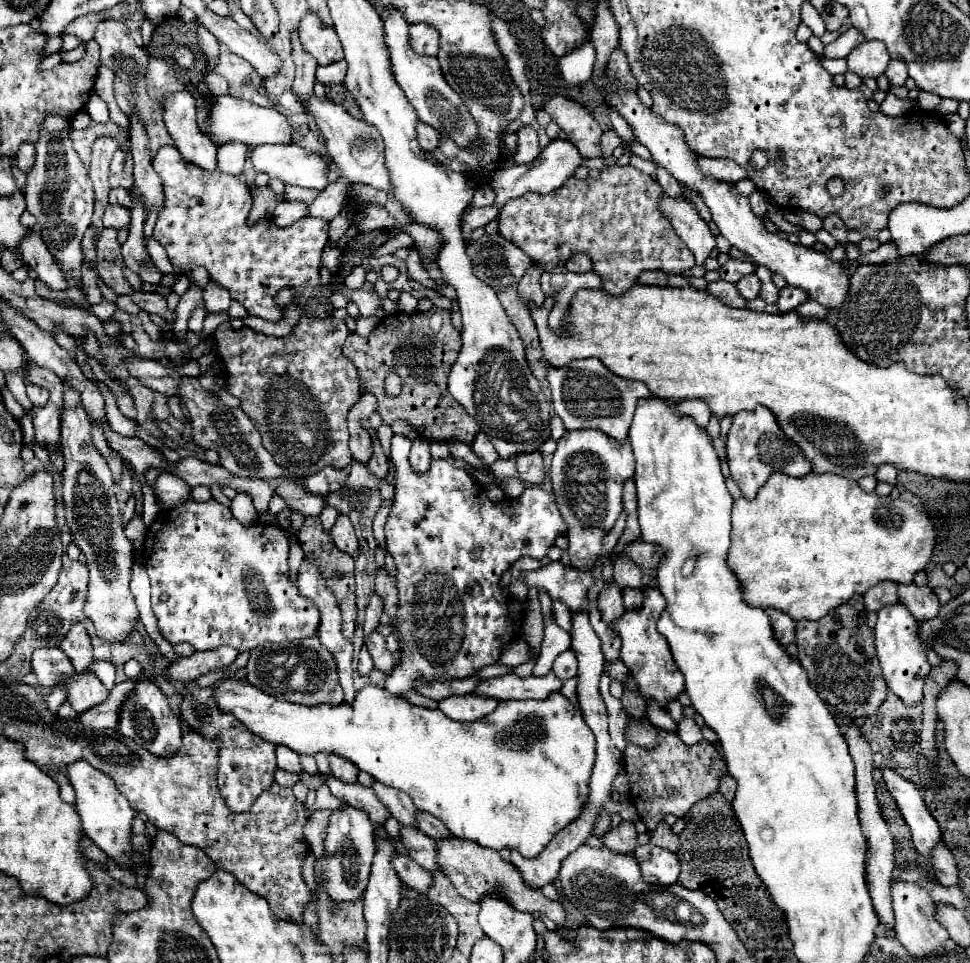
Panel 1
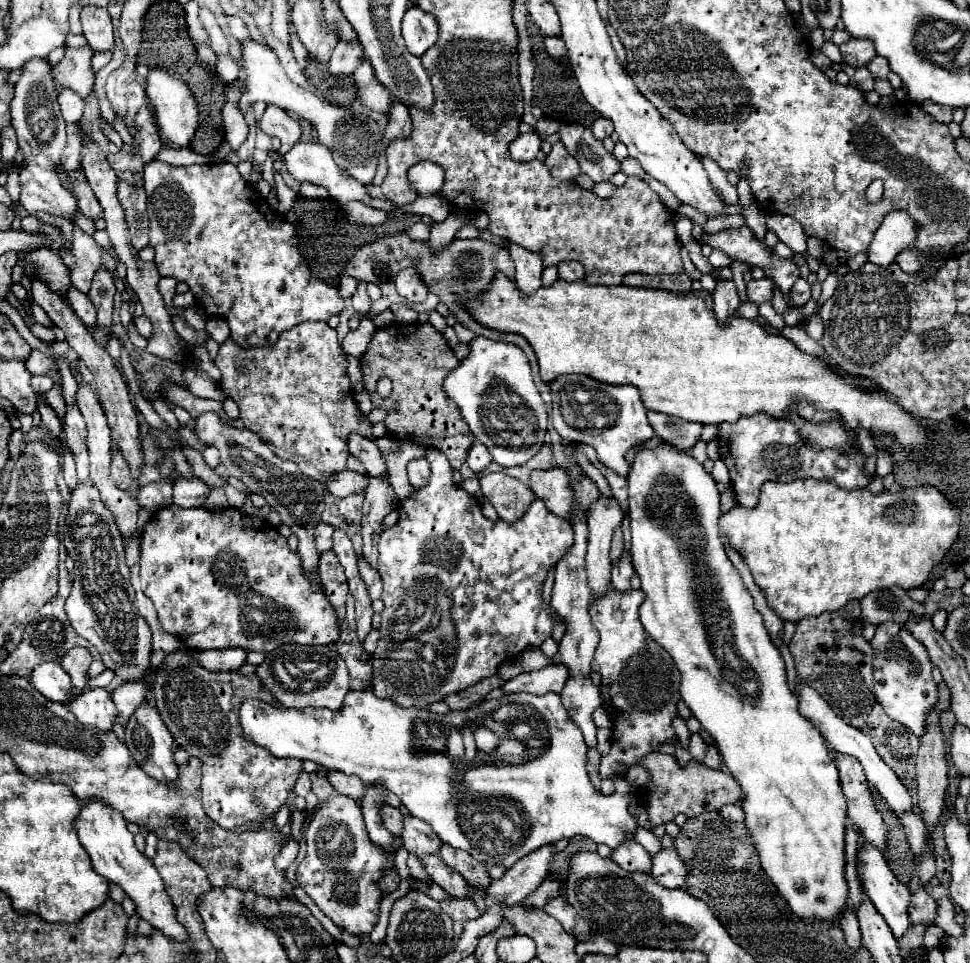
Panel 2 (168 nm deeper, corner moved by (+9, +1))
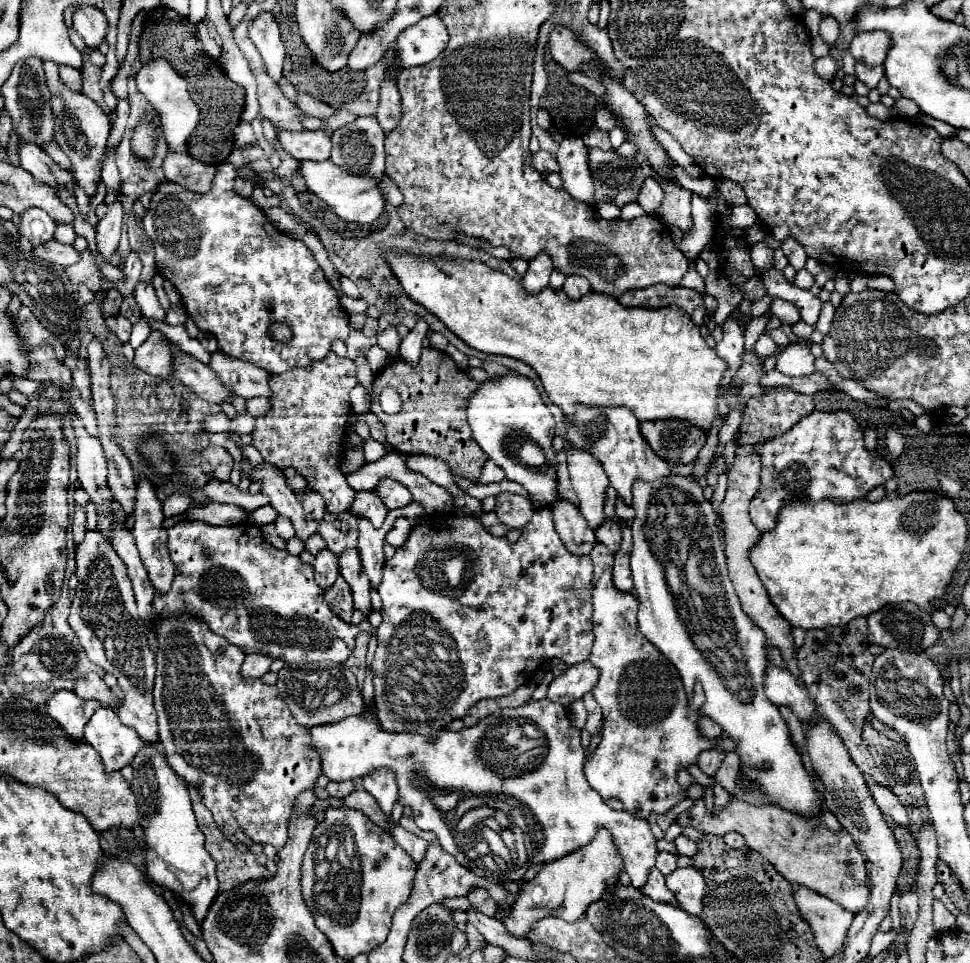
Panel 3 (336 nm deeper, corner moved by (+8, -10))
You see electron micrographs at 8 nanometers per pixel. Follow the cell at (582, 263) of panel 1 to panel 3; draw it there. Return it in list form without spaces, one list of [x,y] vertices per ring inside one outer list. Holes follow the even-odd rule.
[[[568,275],[566,281],[564,281],[564,287],[562,291],[570,297],[570,299],[580,299],[582,295],[586,295],[590,291],[590,283],[580,277],[580,275]]]

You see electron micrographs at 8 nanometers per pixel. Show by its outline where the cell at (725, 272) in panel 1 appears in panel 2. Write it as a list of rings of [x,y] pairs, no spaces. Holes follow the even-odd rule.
[[[719,280],[717,290],[713,294],[713,312],[719,324],[727,324],[731,316],[737,314],[739,308],[739,296],[733,280]]]

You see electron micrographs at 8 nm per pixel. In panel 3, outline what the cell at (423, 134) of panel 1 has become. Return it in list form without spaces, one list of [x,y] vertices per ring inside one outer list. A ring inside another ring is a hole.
[[[386,77],[382,83],[382,89],[380,89],[380,105],[378,105],[378,113],[376,113],[376,119],[386,135],[400,123],[400,111],[402,111],[400,95],[398,95],[396,83]]]

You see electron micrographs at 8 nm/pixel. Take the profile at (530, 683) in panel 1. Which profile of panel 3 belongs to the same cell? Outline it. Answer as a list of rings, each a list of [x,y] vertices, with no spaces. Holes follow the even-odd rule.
[[[584,661],[584,663],[578,663],[578,665],[570,665],[566,669],[566,673],[556,677],[548,685],[546,697],[554,703],[568,707],[576,699],[580,699],[584,693],[592,691],[592,687],[596,685],[596,679],[598,679],[598,671],[590,663]]]

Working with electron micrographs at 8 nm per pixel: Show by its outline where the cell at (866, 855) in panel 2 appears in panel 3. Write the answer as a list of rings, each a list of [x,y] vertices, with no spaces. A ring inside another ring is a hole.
[[[732,797],[720,811],[708,811],[704,805],[704,799],[696,799],[690,809],[678,815],[676,825],[680,827],[694,827],[702,833],[714,833],[724,835],[730,829],[744,835],[750,849],[764,855],[780,875],[786,875],[790,883],[804,885],[834,903],[842,905],[844,909],[858,913],[866,907],[870,899],[870,879],[866,871],[866,861],[860,855],[856,843],[848,835],[848,831],[832,833],[824,823],[818,827],[812,825],[806,819],[800,819],[798,815],[792,815],[790,811],[784,811],[774,805],[752,805],[746,801],[740,801]]]

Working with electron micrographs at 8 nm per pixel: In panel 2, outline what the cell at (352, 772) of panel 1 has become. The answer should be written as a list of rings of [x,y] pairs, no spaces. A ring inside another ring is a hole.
[[[329,772],[327,780],[333,784],[333,788],[339,794],[351,796],[355,800],[361,800],[363,794],[365,794],[365,784],[357,776],[347,776],[347,774],[341,774],[341,772]]]

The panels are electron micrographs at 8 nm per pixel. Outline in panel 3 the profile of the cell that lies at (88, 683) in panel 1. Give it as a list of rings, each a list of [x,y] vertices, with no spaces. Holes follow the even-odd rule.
[[[98,707],[84,727],[84,739],[102,757],[106,771],[122,769],[132,763],[144,741],[130,727],[118,721],[118,715],[110,707]]]

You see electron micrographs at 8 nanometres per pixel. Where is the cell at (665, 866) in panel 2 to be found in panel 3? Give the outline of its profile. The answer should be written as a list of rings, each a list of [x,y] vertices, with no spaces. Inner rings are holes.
[[[694,867],[674,869],[666,877],[666,887],[674,893],[680,907],[690,915],[702,915],[702,899],[706,891],[706,883]]]

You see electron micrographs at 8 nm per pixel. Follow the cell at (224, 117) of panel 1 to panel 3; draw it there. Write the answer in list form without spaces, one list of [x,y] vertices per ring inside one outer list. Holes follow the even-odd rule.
[[[276,127],[278,141],[282,149],[298,161],[326,161],[330,157],[330,137],[318,131],[288,131],[284,127]]]

